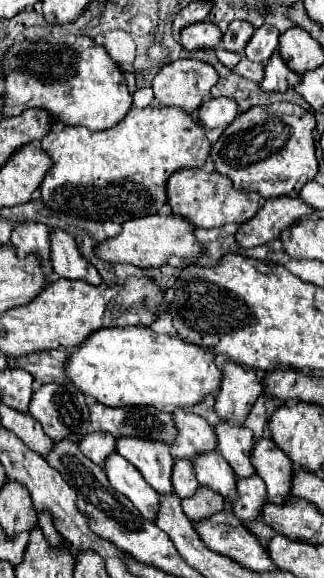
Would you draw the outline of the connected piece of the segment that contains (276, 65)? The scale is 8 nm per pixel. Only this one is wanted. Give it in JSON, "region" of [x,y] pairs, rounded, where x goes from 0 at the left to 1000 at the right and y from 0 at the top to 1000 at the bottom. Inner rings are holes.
{"region":[[[843,92],[836,106],[818,112],[818,137],[806,144],[812,157],[892,157],[923,144],[923,130],[904,126],[867,102],[861,92]]]}

